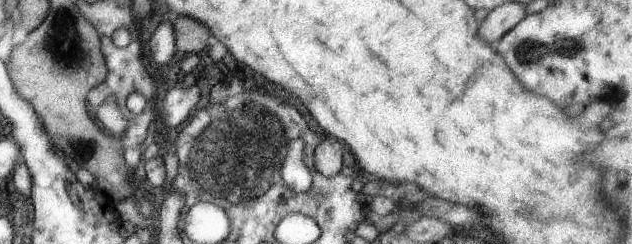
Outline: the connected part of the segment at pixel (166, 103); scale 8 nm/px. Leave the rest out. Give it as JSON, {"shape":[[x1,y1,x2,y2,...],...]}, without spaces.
{"shape":[[198,83,182,87,176,87,168,90,162,101,162,113,164,121,168,127,176,127,182,123,190,109,196,105,200,99,200,86]]}

